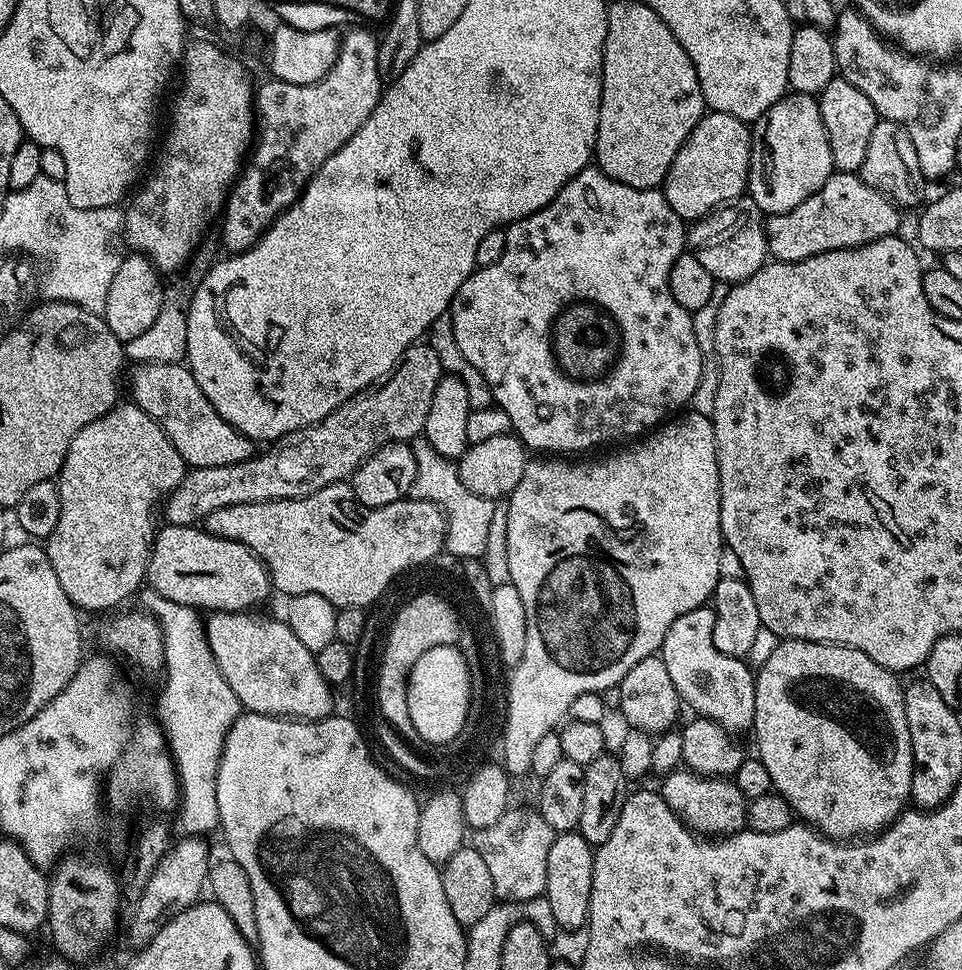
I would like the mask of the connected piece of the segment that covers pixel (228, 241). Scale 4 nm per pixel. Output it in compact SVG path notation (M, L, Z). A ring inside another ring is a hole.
M356 28L353 32L345 31L340 41L340 53L334 66L324 77L313 84L295 84L268 78L264 85L254 92L254 103L258 113L258 135L254 147L247 157L246 163L236 178L222 209L224 229L219 239L225 253L235 254L245 252L260 240L260 235L267 230L268 225L299 197L303 188L308 185L312 175L370 118L374 106L378 106L382 91L382 77L378 74L378 40L364 28Z

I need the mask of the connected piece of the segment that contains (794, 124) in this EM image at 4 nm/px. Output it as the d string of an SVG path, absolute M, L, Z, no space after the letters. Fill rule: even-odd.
M789 91L762 118L755 121L752 133L752 157L748 171L747 195L760 207L761 212L768 216L777 216L783 212L794 210L806 198L810 198L831 178L833 174L830 158L830 142L826 138L826 126L822 122L820 101L816 96Z

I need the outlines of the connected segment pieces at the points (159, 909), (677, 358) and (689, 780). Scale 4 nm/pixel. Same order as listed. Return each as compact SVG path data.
M185 835L177 839L168 853L158 862L155 870L143 881L144 889L140 892L140 897L136 900L136 909L132 912L132 917L128 920L128 940L133 944L133 949L145 948L182 910L186 910L191 904L197 903L201 899L206 888L210 859L208 860L208 840L199 835Z
M595 166L584 168L573 180L566 182L545 208L507 225L506 250L502 258L490 266L477 268L469 274L466 282L462 282L462 286L458 286L450 315L454 338L465 364L474 366L474 370L486 378L495 407L500 407L508 415L511 431L519 436L525 449L537 448L540 454L588 454L591 448L600 448L615 440L643 437L665 417L675 417L691 405L694 390L698 390L698 382L702 378L702 350L698 350L692 313L678 306L674 294L670 294L670 266L674 266L685 250L685 221L670 210L670 202L666 202L660 188L626 186Z
M673 770L661 780L664 781L658 785L660 797L693 832L709 838L719 838L745 831L749 800L742 794L735 779L701 776L699 772L687 770Z

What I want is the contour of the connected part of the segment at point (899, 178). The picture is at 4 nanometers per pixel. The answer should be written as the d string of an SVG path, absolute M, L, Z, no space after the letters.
M877 119L858 175L864 179L866 186L874 186L878 194L890 198L904 210L919 209L926 200L924 191L930 188L929 181L922 174L922 166L918 166L918 153L914 151L914 142L910 142L910 134L906 134L906 130L898 122L889 120Z

